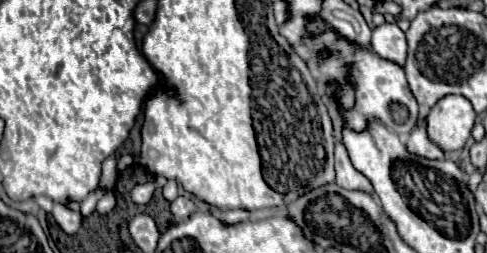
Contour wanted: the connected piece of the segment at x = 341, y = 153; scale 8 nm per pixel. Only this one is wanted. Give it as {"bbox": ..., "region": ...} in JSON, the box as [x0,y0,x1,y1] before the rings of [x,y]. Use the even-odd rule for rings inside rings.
{"bbox":[335,142,373,192],"region":[[[335,142],[335,172],[337,172],[337,184],[339,186],[343,186],[343,188],[347,188],[347,190],[355,190],[355,188],[359,188],[359,190],[365,190],[365,192],[373,192],[373,188],[371,188],[371,184],[369,184],[369,180],[361,174],[361,172],[357,172],[355,168],[353,168],[353,164],[351,164],[351,160],[349,160],[349,154],[347,154],[347,148],[343,146],[343,142]]]}

